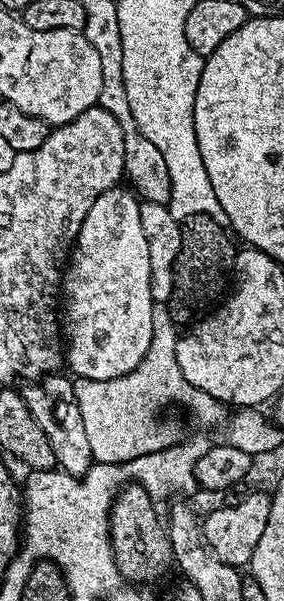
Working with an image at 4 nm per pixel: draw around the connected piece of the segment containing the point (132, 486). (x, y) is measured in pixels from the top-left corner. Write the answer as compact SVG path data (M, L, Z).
M131 482L116 495L111 505L111 549L115 565L124 581L135 584L147 584L158 576L163 576L173 564L171 543L167 537L161 512L158 512L156 501L138 484Z

